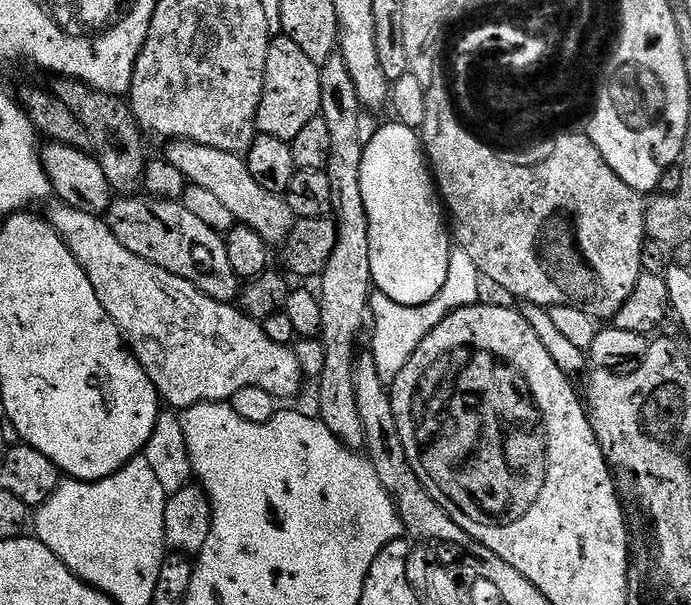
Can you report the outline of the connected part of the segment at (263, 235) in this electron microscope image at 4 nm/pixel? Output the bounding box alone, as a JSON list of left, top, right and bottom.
[162,140,294,246]

